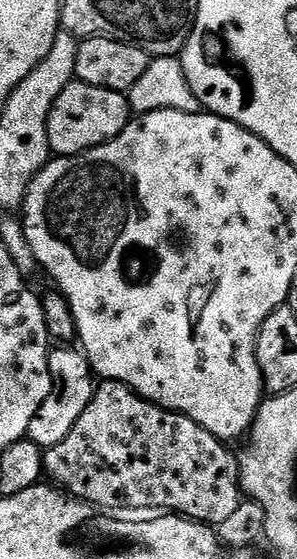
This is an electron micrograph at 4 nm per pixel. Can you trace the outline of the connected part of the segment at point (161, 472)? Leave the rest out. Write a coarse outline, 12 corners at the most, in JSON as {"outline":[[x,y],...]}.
{"outline":[[102,380],[45,449],[98,510],[217,526],[238,457],[192,418]]}

